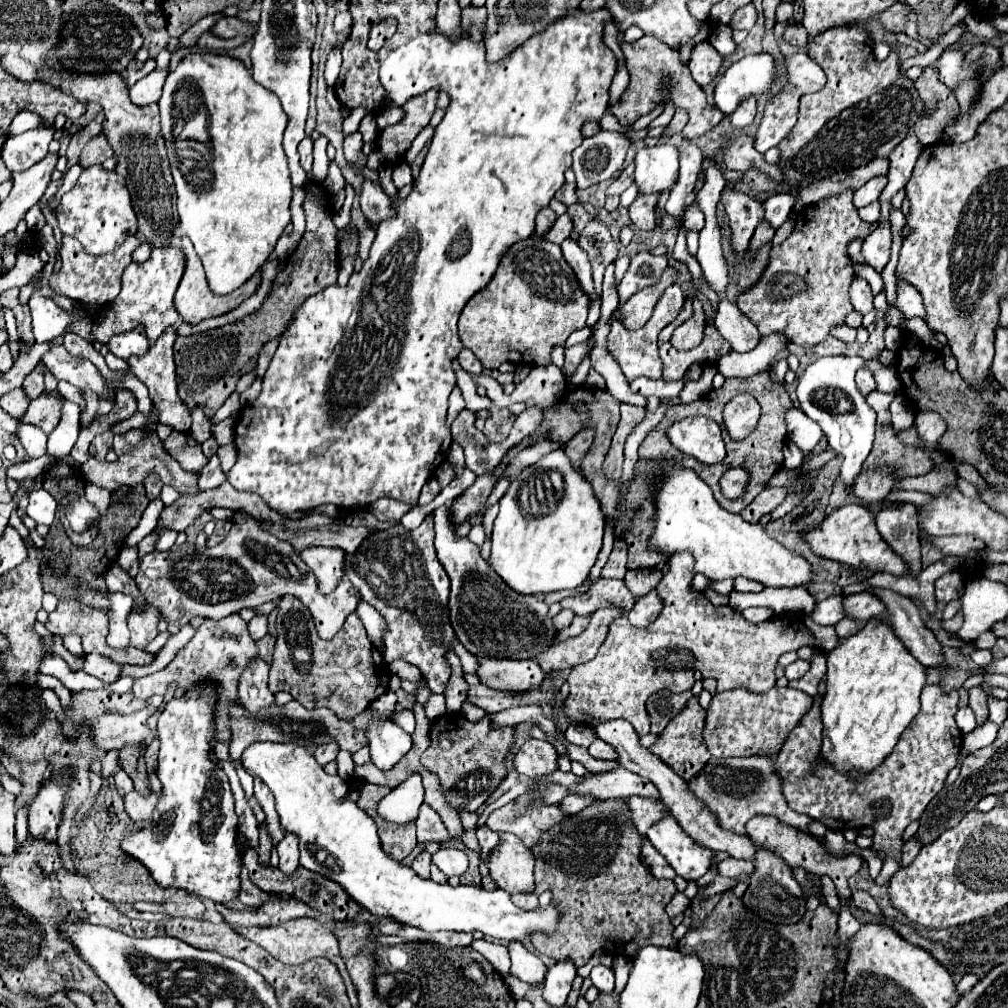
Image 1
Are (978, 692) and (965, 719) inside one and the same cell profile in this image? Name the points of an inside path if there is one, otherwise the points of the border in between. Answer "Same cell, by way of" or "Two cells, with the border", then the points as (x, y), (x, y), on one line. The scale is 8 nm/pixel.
Two cells, with the border (969, 705), (970, 708), (972, 708), (972, 710), (974, 711), (974, 714), (976, 714), (976, 724), (978, 724), (978, 726)

